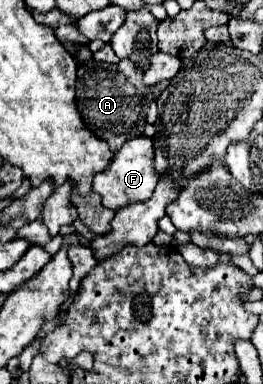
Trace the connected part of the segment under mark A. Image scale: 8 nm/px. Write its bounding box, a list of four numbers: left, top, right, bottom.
[77,58,151,152]

